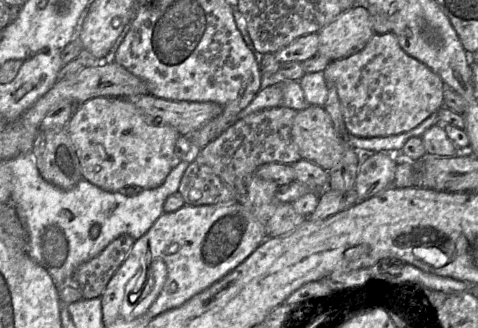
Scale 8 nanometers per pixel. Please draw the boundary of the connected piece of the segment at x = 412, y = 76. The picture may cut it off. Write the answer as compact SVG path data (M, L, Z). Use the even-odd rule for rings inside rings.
M392 32L375 33L361 51L332 60L323 72L326 84L334 84L337 89L348 133L357 137L383 137L408 132L443 107L446 88L443 80L428 66L408 55Z

